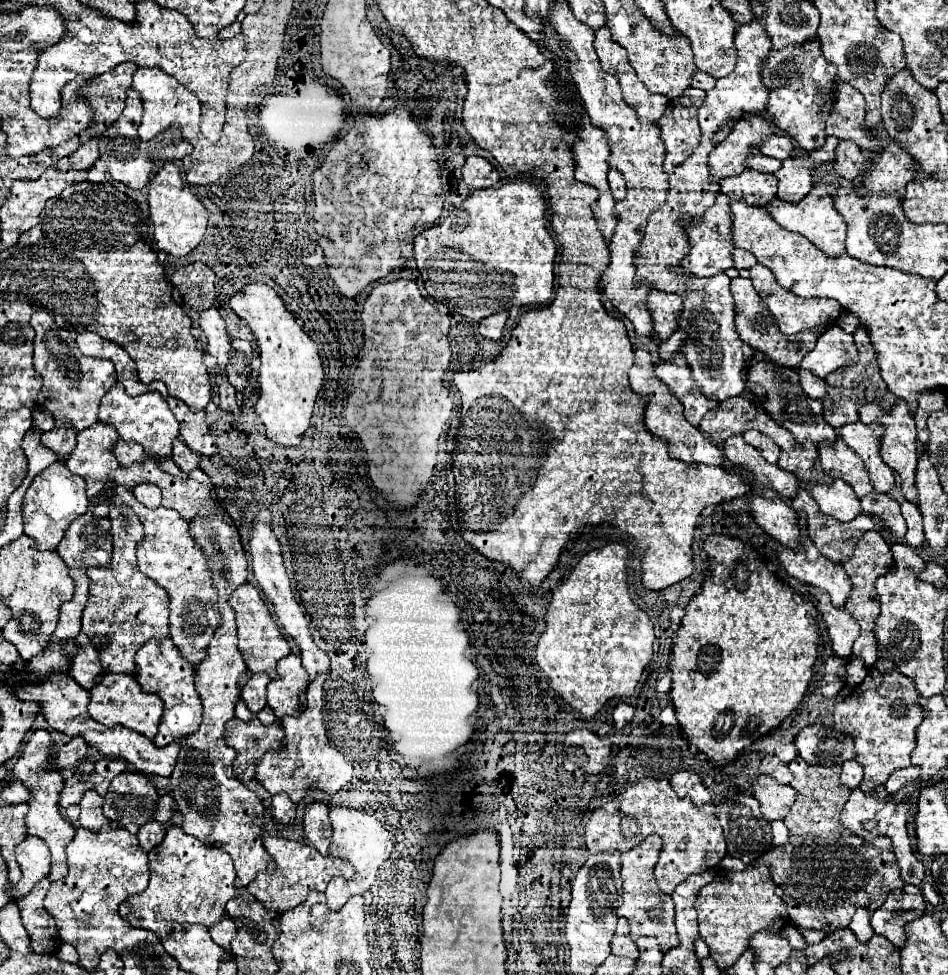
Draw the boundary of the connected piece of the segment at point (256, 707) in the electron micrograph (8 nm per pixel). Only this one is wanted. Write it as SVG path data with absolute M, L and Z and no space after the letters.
M252 674L252 678L242 688L242 700L246 702L248 710L258 714L266 706L266 686L270 682L268 674Z

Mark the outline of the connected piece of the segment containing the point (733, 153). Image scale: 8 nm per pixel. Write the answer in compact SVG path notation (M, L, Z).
M746 114L744 120L736 124L732 134L720 142L708 158L712 182L720 182L728 176L740 174L746 166L746 158L750 156L752 146L758 148L762 140L774 134L774 124L762 118L760 114Z

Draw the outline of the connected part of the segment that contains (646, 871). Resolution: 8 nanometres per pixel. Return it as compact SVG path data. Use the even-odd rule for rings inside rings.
M652 834L644 838L638 846L622 854L620 874L622 874L622 906L618 908L618 916L624 916L630 922L632 940L638 940L640 936L654 936L660 944L662 952L672 950L678 946L678 934L674 926L674 906L672 898L668 894L662 894L658 884L654 882L654 866L658 862L658 854L662 850L662 838L658 834Z

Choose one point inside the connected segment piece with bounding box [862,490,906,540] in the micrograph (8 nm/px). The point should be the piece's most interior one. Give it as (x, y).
(884, 506)

